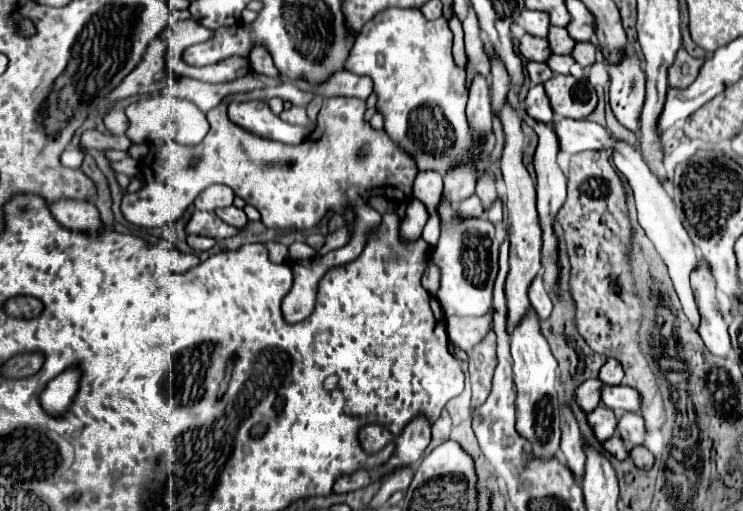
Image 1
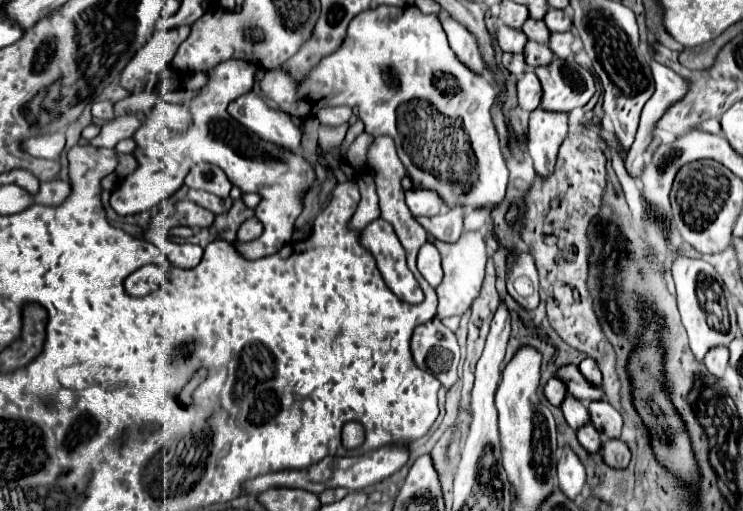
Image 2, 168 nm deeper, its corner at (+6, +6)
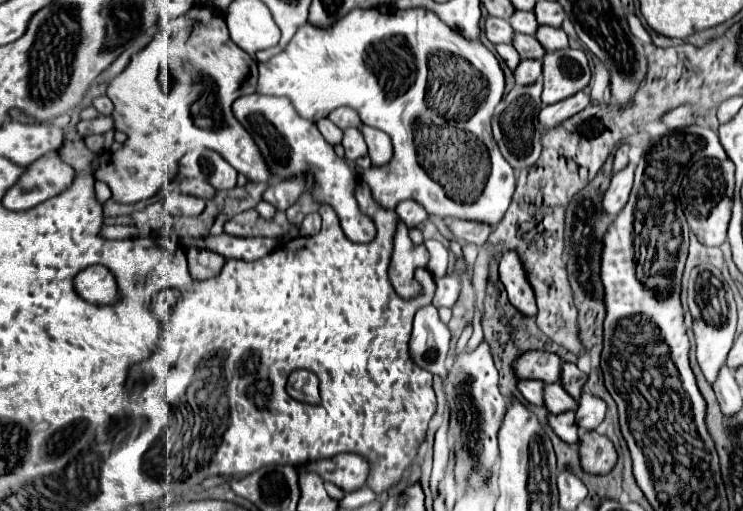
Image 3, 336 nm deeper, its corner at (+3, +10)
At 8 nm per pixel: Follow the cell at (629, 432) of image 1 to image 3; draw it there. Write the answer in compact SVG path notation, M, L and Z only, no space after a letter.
M583 393L579 399L579 407L575 411L579 431L587 433L587 431L597 429L605 421L605 413L607 413L607 405L601 397Z

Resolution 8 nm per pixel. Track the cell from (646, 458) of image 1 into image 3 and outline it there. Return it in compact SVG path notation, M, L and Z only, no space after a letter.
M595 431L581 437L581 465L593 475L609 473L617 463L617 449L607 435L597 435Z

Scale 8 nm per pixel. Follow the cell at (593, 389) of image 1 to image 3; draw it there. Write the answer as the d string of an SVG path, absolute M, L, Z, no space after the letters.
M539 379L519 381L519 391L533 405L543 405L543 387L545 387L545 383L539 381Z

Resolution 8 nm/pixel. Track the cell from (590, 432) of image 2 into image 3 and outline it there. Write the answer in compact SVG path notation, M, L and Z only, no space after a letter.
M573 411L561 413L561 415L551 415L549 417L549 425L553 427L553 431L567 443L571 445L579 445L579 427L575 423L575 415Z

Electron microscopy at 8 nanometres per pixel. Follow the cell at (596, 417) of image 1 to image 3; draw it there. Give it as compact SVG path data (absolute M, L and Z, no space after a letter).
M547 385L545 389L545 407L553 413L565 413L577 409L577 401L563 389L563 385Z

